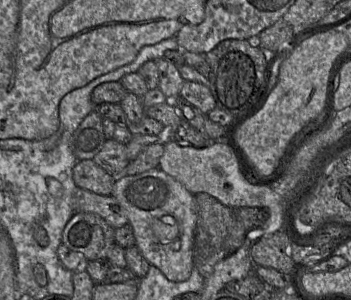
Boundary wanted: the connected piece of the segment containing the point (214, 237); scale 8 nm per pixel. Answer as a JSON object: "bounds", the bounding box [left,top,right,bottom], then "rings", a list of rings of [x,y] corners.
{"bounds":[194,193,268,277],"rings":[[[207,193],[195,194],[197,206],[197,222],[194,238],[194,267],[204,277],[208,277],[214,266],[225,257],[234,253],[245,241],[247,233],[252,229],[262,229],[268,219],[267,208],[230,207]]]}

